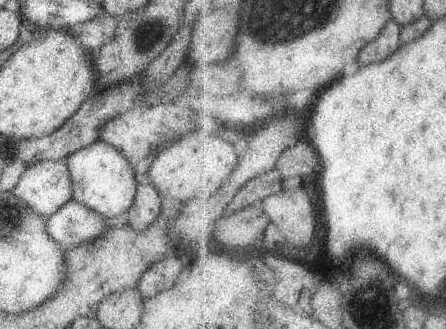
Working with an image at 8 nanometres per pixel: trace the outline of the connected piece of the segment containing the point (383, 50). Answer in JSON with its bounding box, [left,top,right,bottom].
[360,19,405,66]

